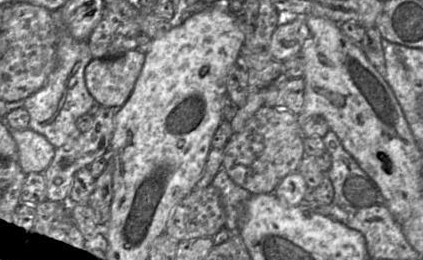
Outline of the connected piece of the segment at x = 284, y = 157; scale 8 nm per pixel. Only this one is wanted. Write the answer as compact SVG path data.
M263 106L237 133L232 134L224 148L222 168L241 188L255 194L272 194L281 180L298 171L305 156L299 118L292 112Z

